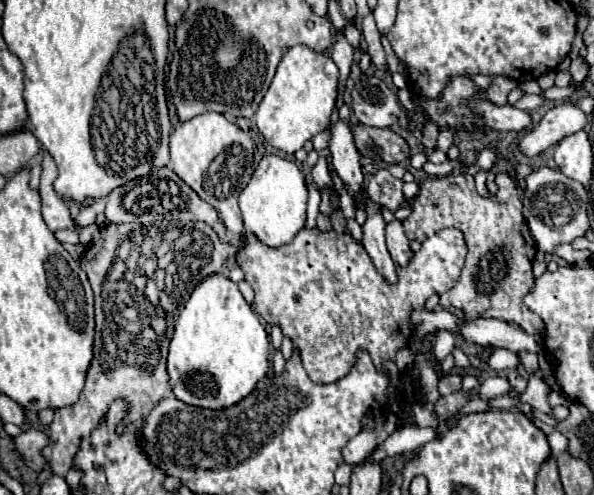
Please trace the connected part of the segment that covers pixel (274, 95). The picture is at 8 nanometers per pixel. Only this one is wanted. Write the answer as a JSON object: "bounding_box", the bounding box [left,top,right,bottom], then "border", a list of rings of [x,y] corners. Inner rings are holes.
{"bounding_box":[254,46,338,154],"border":[[[306,46],[290,48],[284,54],[276,76],[254,114],[258,132],[272,148],[284,154],[298,152],[308,140],[330,124],[330,114],[336,106],[336,86],[338,68],[330,56],[316,54]]]}

